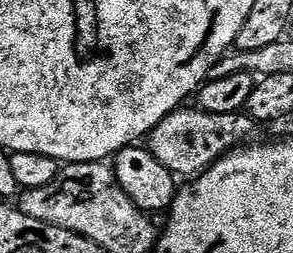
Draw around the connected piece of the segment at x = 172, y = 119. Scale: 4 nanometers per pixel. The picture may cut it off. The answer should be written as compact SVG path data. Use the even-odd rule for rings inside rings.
M184 105L169 113L169 117L151 130L145 146L161 165L165 165L165 169L190 181L197 175L204 175L218 159L225 158L236 147L250 144L256 138L255 130L255 120L246 113L209 113L195 105Z

